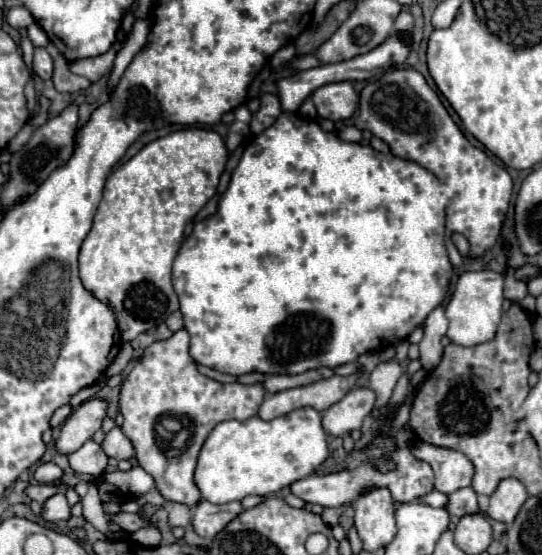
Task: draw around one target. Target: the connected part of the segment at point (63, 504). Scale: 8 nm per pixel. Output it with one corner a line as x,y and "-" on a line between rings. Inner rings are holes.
56,493
52,495
44,507
42,507
42,517
48,523
58,523
58,521
68,521
70,519
70,505
64,497
64,493

